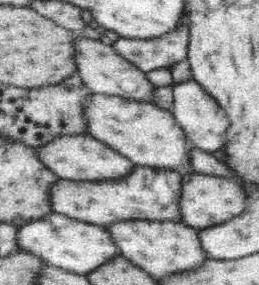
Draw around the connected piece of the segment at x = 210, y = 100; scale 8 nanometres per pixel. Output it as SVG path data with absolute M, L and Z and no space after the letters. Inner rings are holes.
M194 79L177 83L172 89L172 112L174 112L176 120L178 120L178 124L181 125L185 133L189 136L190 143L194 147L208 153L216 153L220 149L226 149L226 145L228 145L228 138L226 137L231 129L230 118L226 117L222 106L218 105L218 100L206 92L203 85L200 85Z

